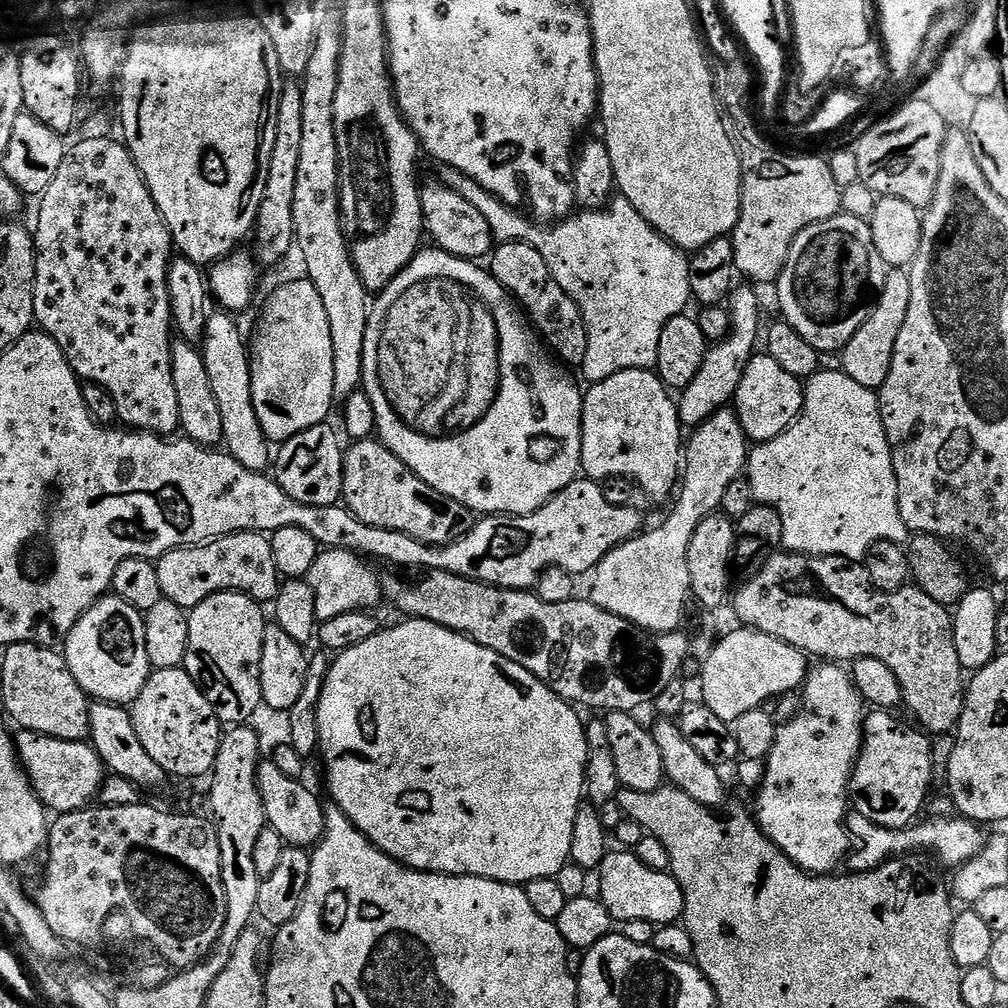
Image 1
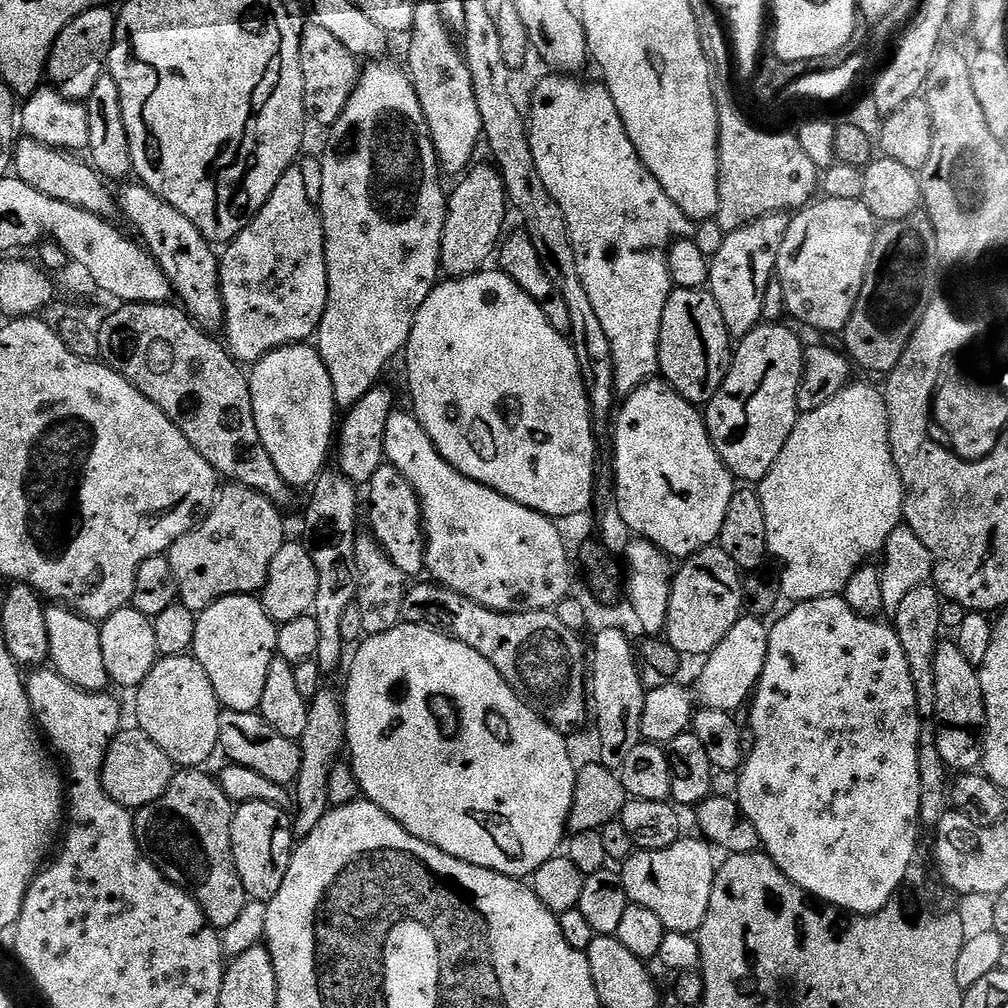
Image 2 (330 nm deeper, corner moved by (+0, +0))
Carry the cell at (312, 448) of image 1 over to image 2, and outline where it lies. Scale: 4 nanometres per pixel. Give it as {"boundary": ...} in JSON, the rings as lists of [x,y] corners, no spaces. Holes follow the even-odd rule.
{"boundary":[[[377,386],[371,388],[364,397],[357,402],[353,408],[347,409],[343,413],[342,419],[338,424],[338,431],[334,436],[334,464],[350,483],[357,486],[366,486],[370,482],[370,478],[374,478],[374,474],[378,470],[378,466],[386,463],[384,459],[384,439],[386,438],[386,422],[388,415],[393,412],[394,404],[392,404],[392,392],[385,386]]]}

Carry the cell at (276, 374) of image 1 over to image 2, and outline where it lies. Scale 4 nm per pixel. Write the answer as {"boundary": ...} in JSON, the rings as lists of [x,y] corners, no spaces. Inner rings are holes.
{"boundary":[[[311,343],[291,344],[285,348],[275,348],[267,352],[258,363],[251,365],[248,389],[254,406],[254,422],[266,446],[266,454],[274,458],[278,474],[286,478],[293,489],[307,489],[316,483],[317,476],[325,471],[330,453],[334,448],[334,433],[338,428],[338,409],[334,398],[334,386],[330,386],[330,374],[322,362],[319,351]]]}

